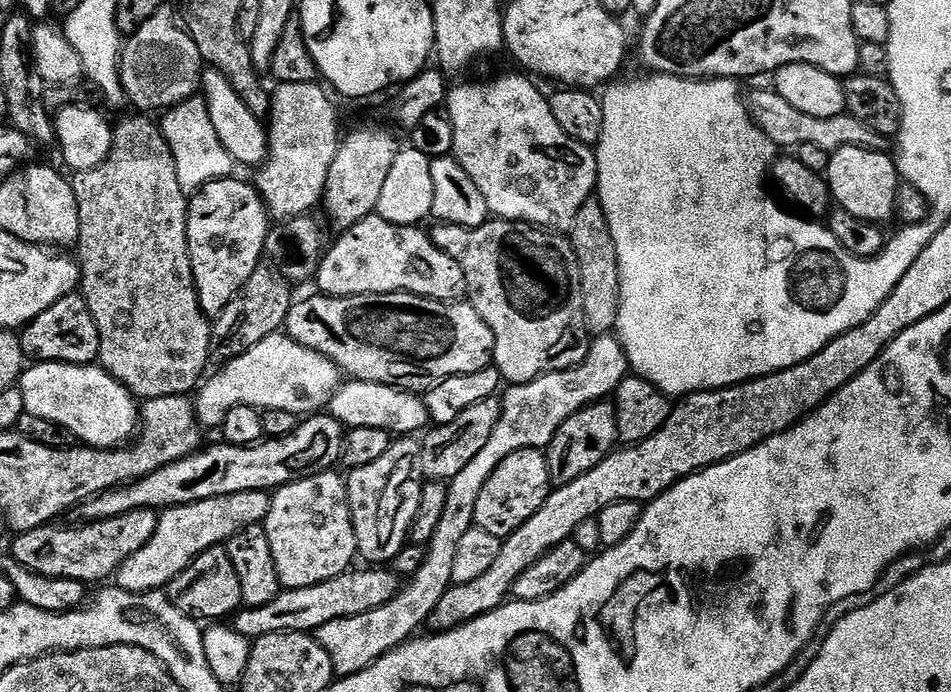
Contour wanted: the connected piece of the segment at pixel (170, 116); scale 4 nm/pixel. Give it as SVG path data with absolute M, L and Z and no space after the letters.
M197 94L188 100L183 100L176 107L167 109L163 116L162 131L166 142L172 145L174 166L178 166L178 182L184 193L195 193L205 184L233 175L233 158L218 139L218 134L214 130L214 121L210 118L208 103L205 102L203 95Z

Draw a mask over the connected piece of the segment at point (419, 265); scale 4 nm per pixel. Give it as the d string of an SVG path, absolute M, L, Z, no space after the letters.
M370 215L362 218L350 230L339 233L336 241L327 245L320 265L317 268L314 284L325 296L357 296L358 294L390 294L391 292L409 292L435 300L459 300L465 295L462 266L450 258L448 252L434 246L431 235L420 226L386 222L386 218Z

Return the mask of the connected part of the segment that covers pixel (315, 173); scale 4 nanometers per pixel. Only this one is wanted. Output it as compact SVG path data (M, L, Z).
M277 83L276 92L274 88L271 93L272 111L266 124L268 157L255 169L254 187L268 207L269 217L280 222L311 213L311 208L323 201L330 165L340 149L342 136L336 104L328 97L329 89L318 85Z

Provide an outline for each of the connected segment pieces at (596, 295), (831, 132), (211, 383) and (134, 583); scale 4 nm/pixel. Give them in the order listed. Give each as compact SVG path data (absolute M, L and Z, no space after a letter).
M599 199L585 202L578 210L570 229L572 249L578 258L578 278L582 286L582 310L586 326L593 337L609 335L615 329L618 310L620 309L620 271L618 270L618 250L614 250L614 238L610 234L610 222L602 210Z
M775 90L747 93L746 105L752 121L771 138L773 144L784 150L795 150L800 143L810 143L829 154L846 146L883 152L889 147L887 144L890 144L889 137L879 136L871 124L865 124L863 120L847 114L834 118L813 118L811 114L802 114L802 110L794 110L794 106L790 106L790 102L786 102L786 98L779 96Z
M280 330L262 338L252 349L225 363L220 370L213 376L211 373L194 396L196 416L205 429L219 429L234 406L250 406L264 412L290 410L298 418L319 413L331 405L332 396L342 383L342 373L336 363L318 354L318 350L294 342L294 338Z
M243 492L242 494L226 494L218 498L206 498L189 504L175 504L172 508L163 509L159 513L154 530L154 538L138 550L138 554L130 554L126 562L117 570L114 580L127 592L155 592L163 589L198 554L211 548L227 545L228 540L238 534L238 530L246 530L246 526L263 524L272 505L271 495L267 492Z

